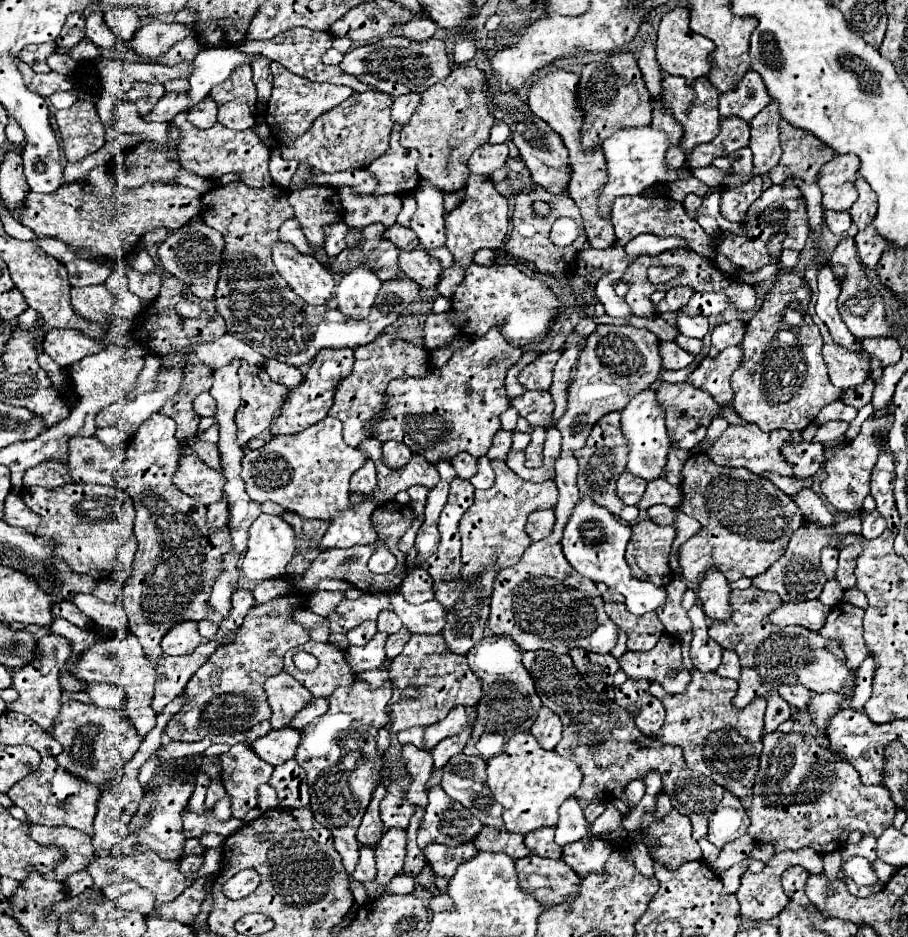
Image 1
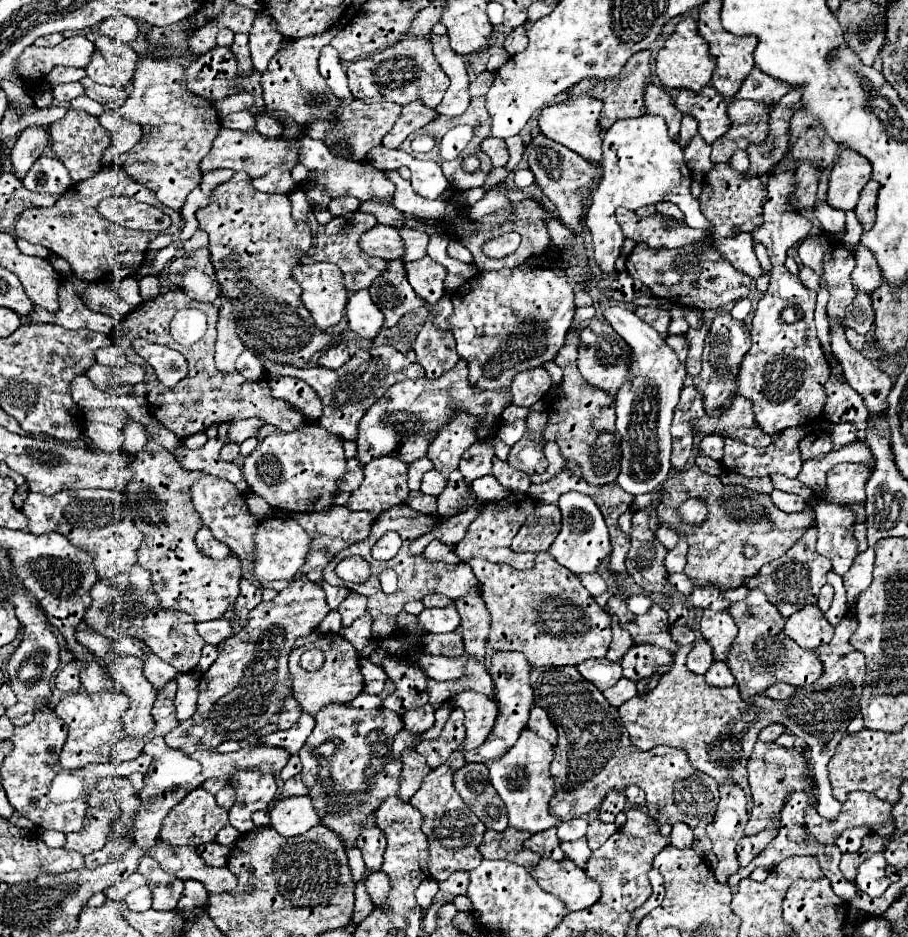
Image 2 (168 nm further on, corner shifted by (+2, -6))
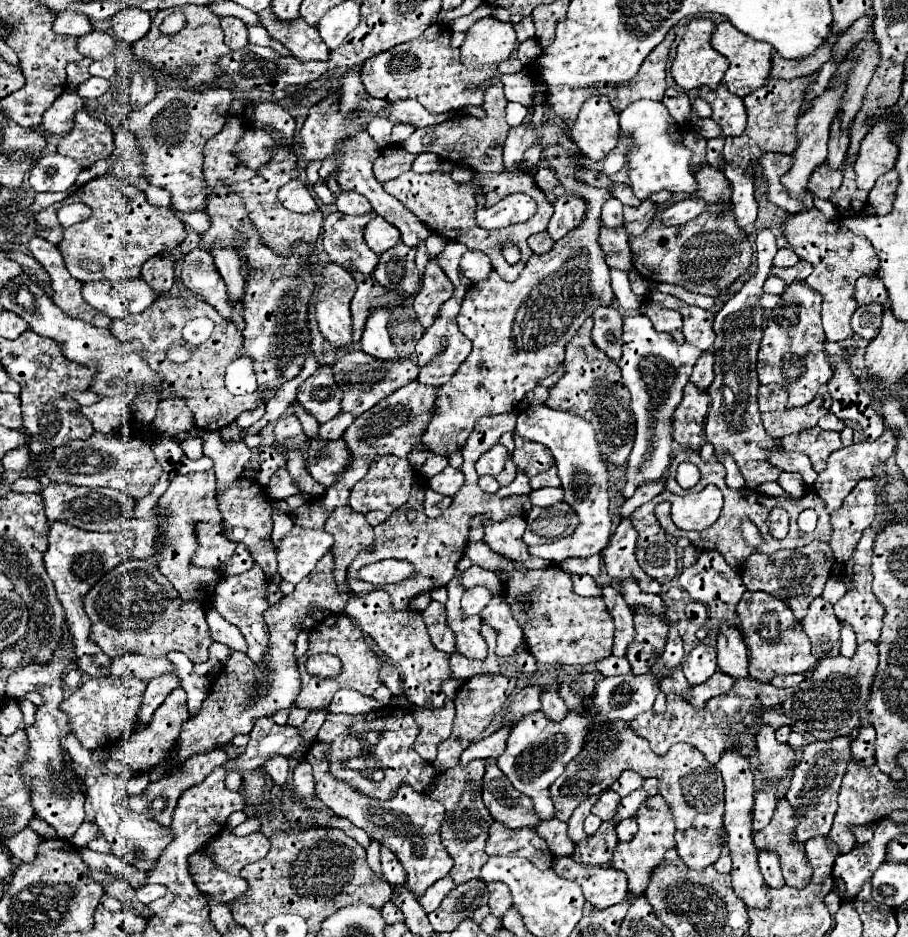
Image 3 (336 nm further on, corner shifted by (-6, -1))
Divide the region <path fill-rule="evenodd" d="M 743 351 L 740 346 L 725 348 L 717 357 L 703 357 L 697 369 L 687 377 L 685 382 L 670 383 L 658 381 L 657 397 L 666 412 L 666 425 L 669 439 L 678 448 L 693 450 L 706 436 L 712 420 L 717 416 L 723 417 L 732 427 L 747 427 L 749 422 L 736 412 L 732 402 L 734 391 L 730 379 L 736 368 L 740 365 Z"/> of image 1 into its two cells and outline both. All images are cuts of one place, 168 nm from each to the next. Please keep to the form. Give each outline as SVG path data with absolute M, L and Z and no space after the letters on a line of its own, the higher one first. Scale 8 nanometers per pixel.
M731 346L717 357L701 358L699 367L687 377L687 383L708 392L719 404L728 404L734 398L730 379L740 365L742 354L740 346Z
M659 380L656 386L658 401L666 412L669 439L678 448L686 450L695 449L695 445L703 441L712 420L717 416L723 417L732 427L747 427L749 425L749 422L736 412L732 401L729 401L728 404L719 404L708 392L695 388L695 386L687 383L687 381L670 383Z

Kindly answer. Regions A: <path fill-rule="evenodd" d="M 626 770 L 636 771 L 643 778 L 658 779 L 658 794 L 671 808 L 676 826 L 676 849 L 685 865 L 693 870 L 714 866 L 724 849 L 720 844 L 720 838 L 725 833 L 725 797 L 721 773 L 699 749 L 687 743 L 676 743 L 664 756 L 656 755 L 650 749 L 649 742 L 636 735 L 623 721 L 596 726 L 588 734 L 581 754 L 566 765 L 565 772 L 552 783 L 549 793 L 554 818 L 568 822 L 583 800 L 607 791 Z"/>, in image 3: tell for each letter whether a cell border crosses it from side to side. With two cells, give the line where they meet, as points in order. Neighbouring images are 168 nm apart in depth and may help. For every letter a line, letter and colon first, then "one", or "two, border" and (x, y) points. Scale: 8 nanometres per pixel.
A: one

